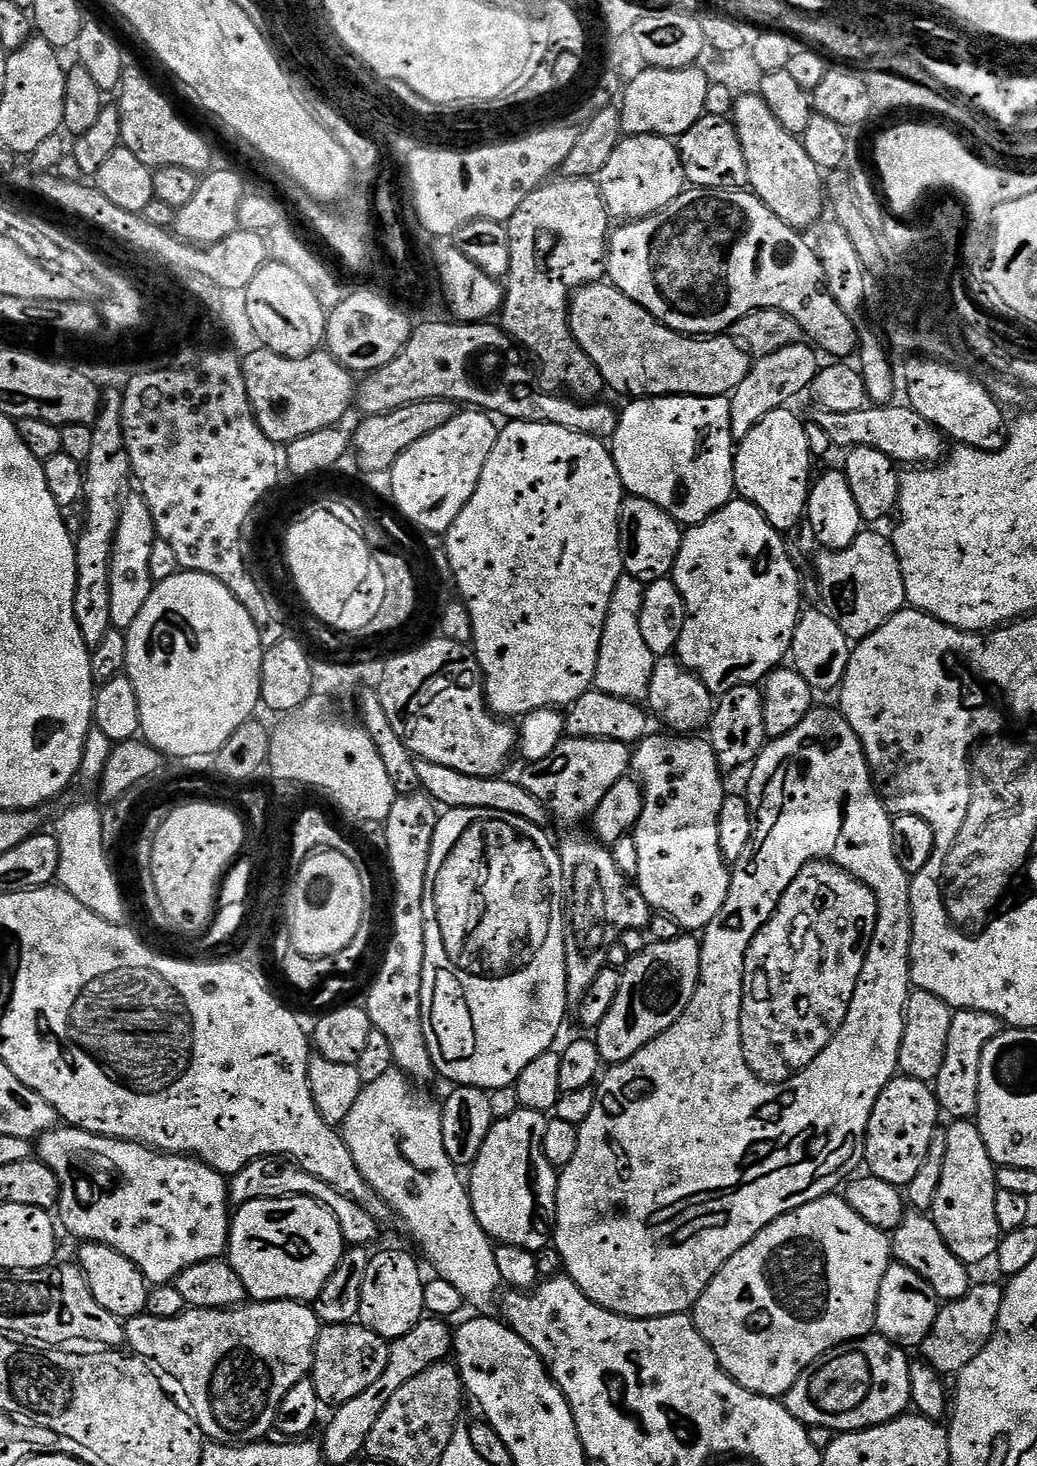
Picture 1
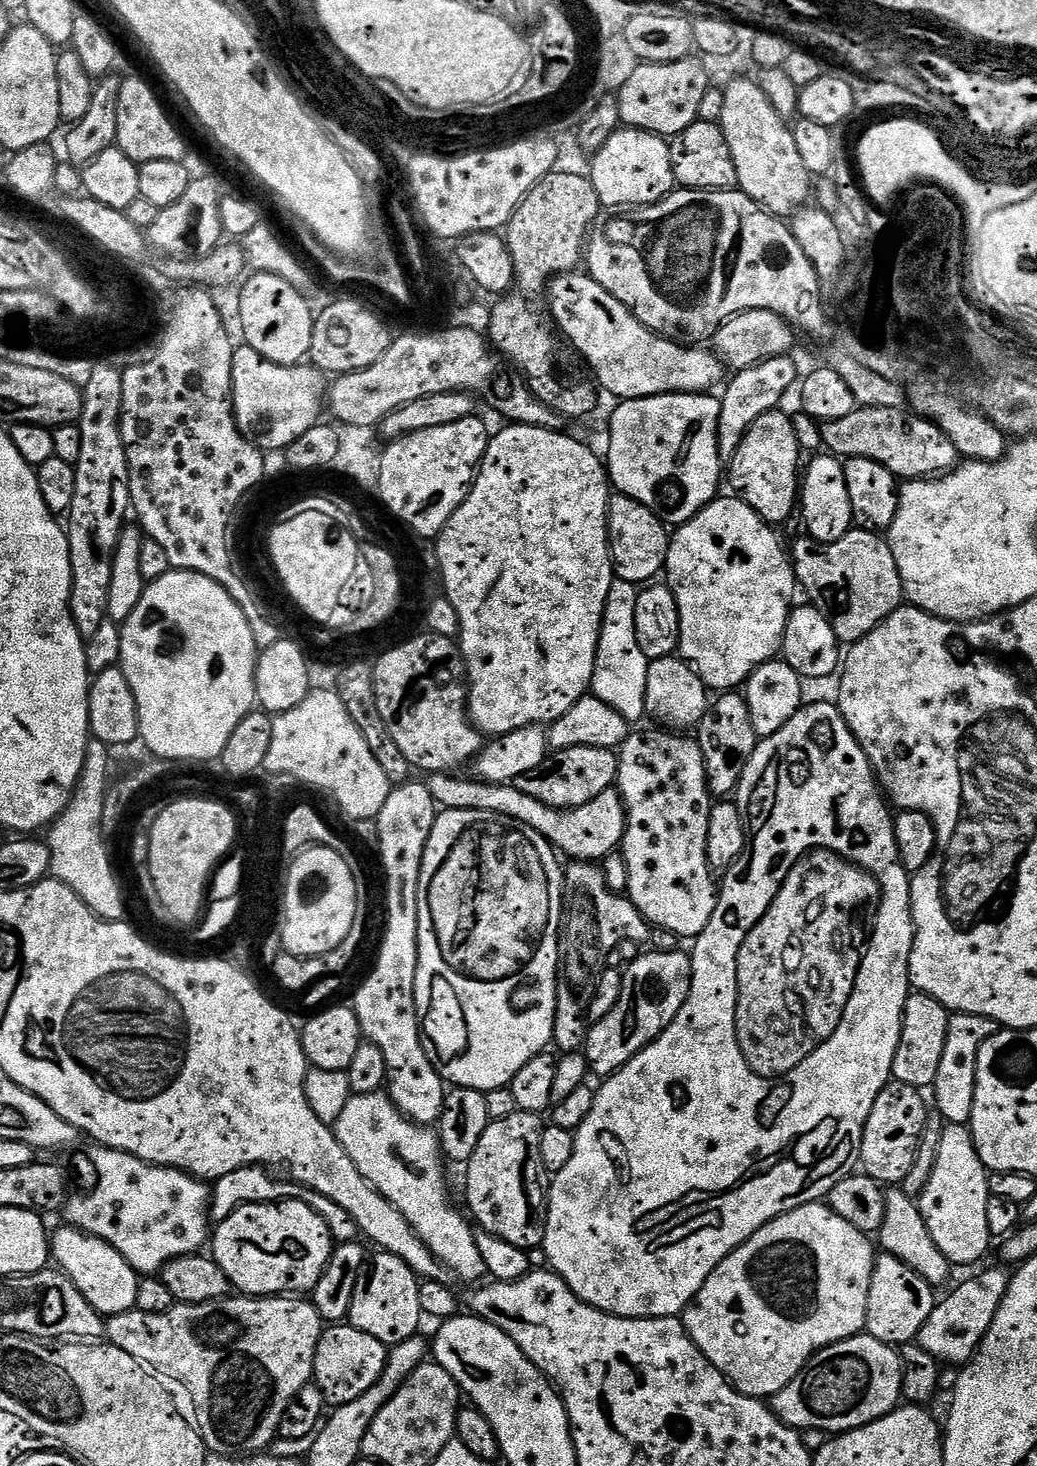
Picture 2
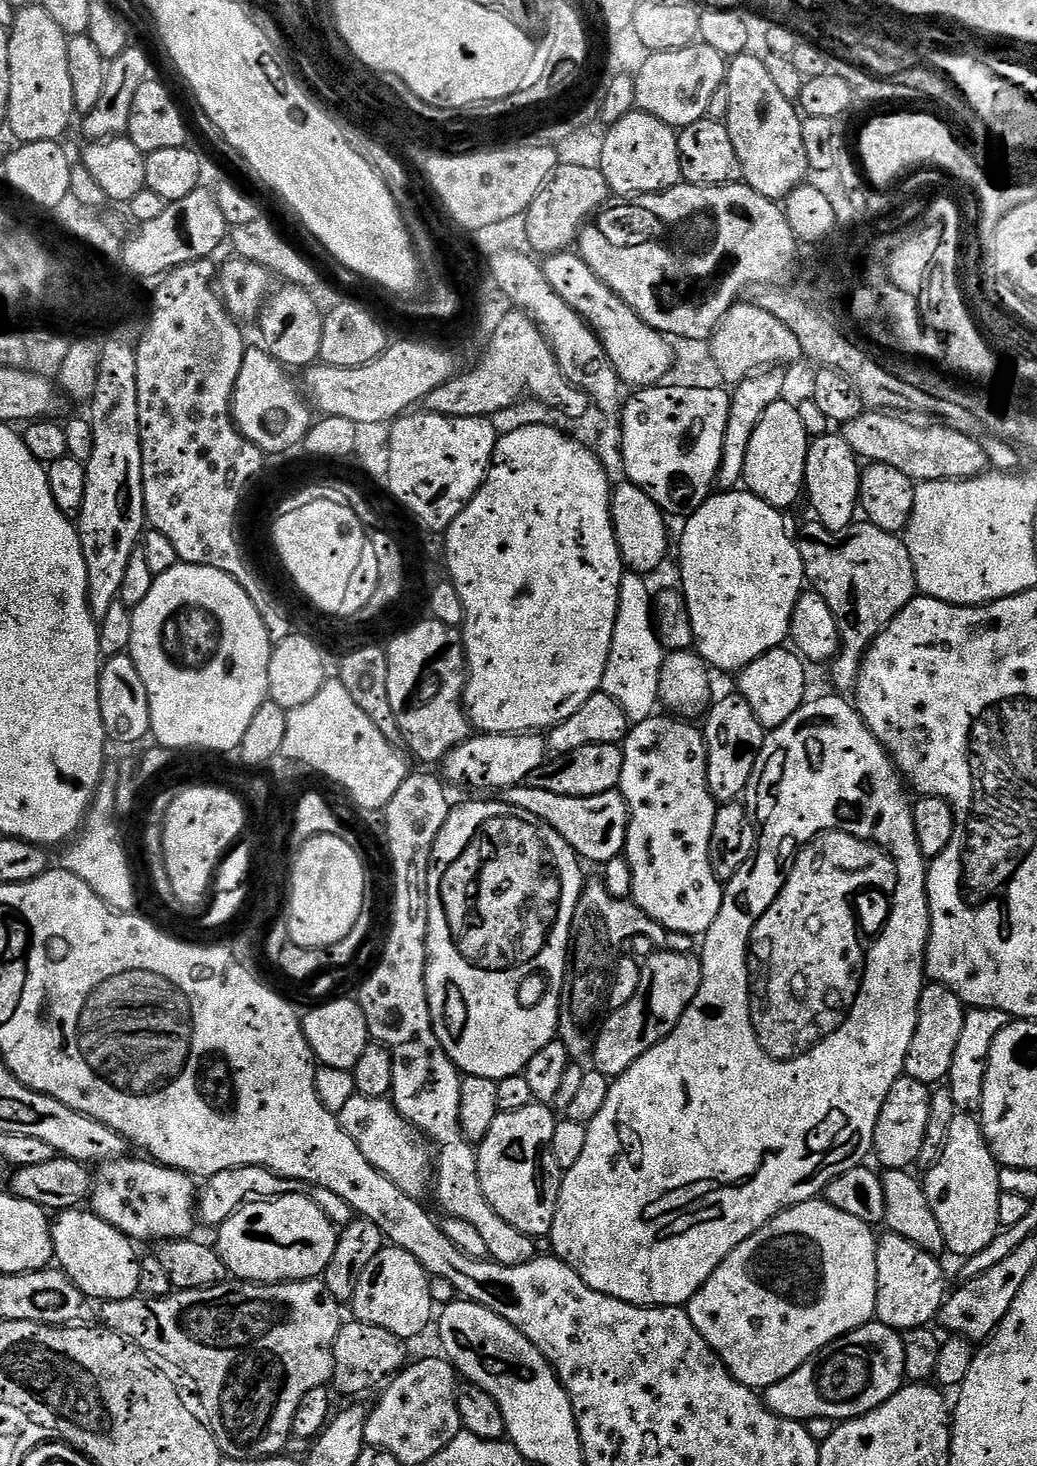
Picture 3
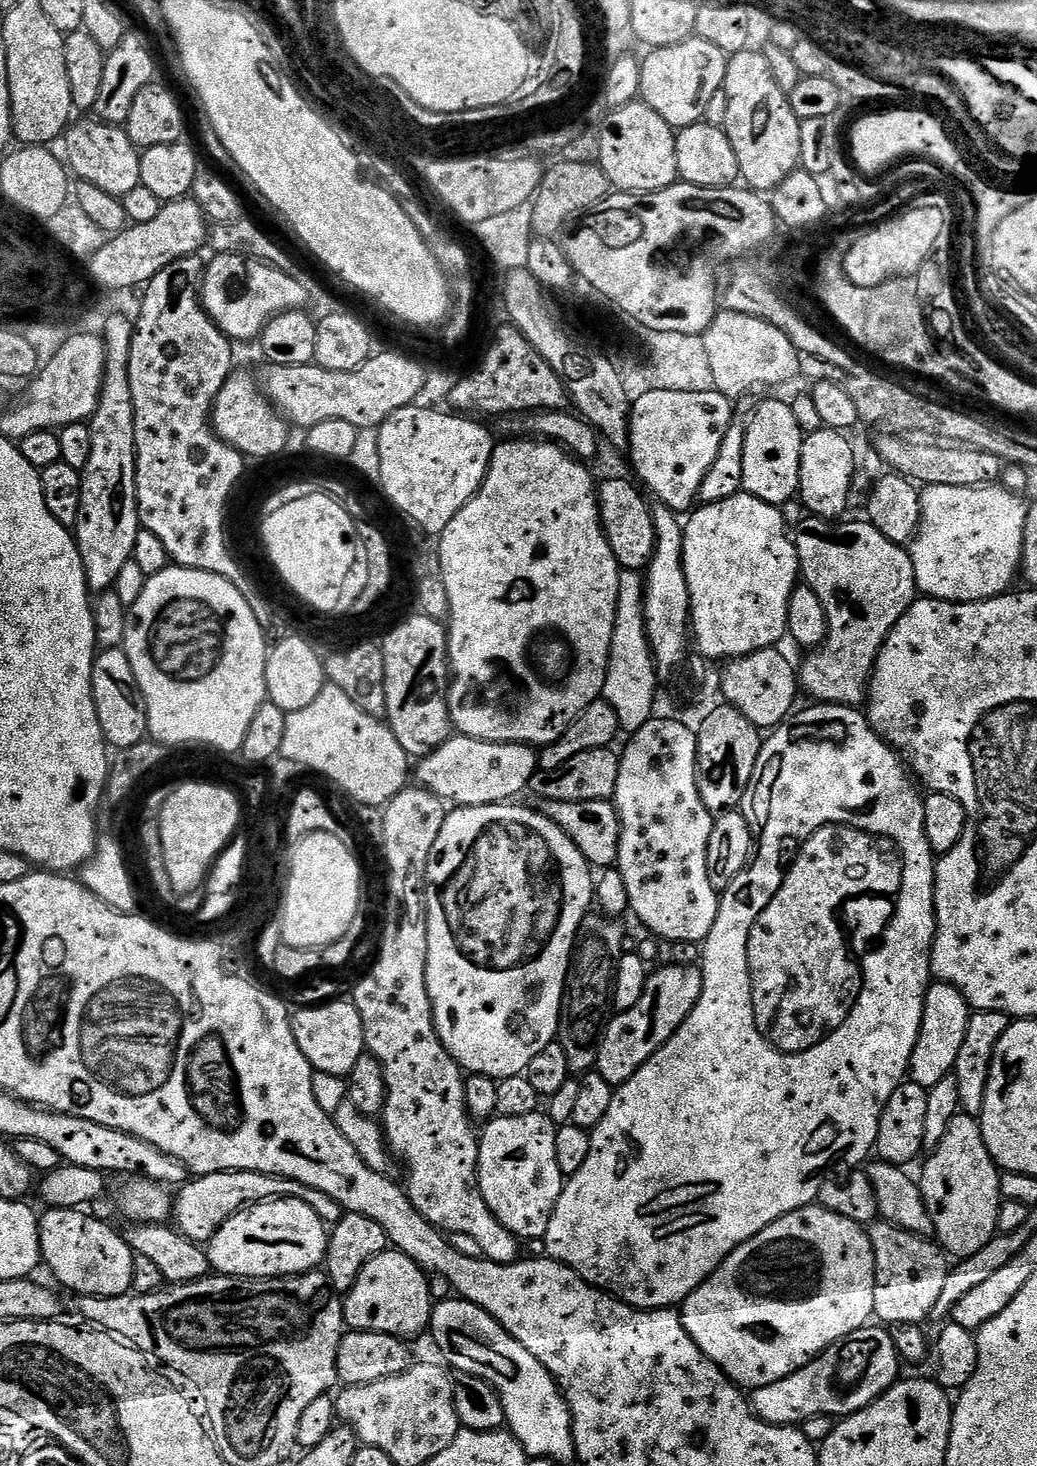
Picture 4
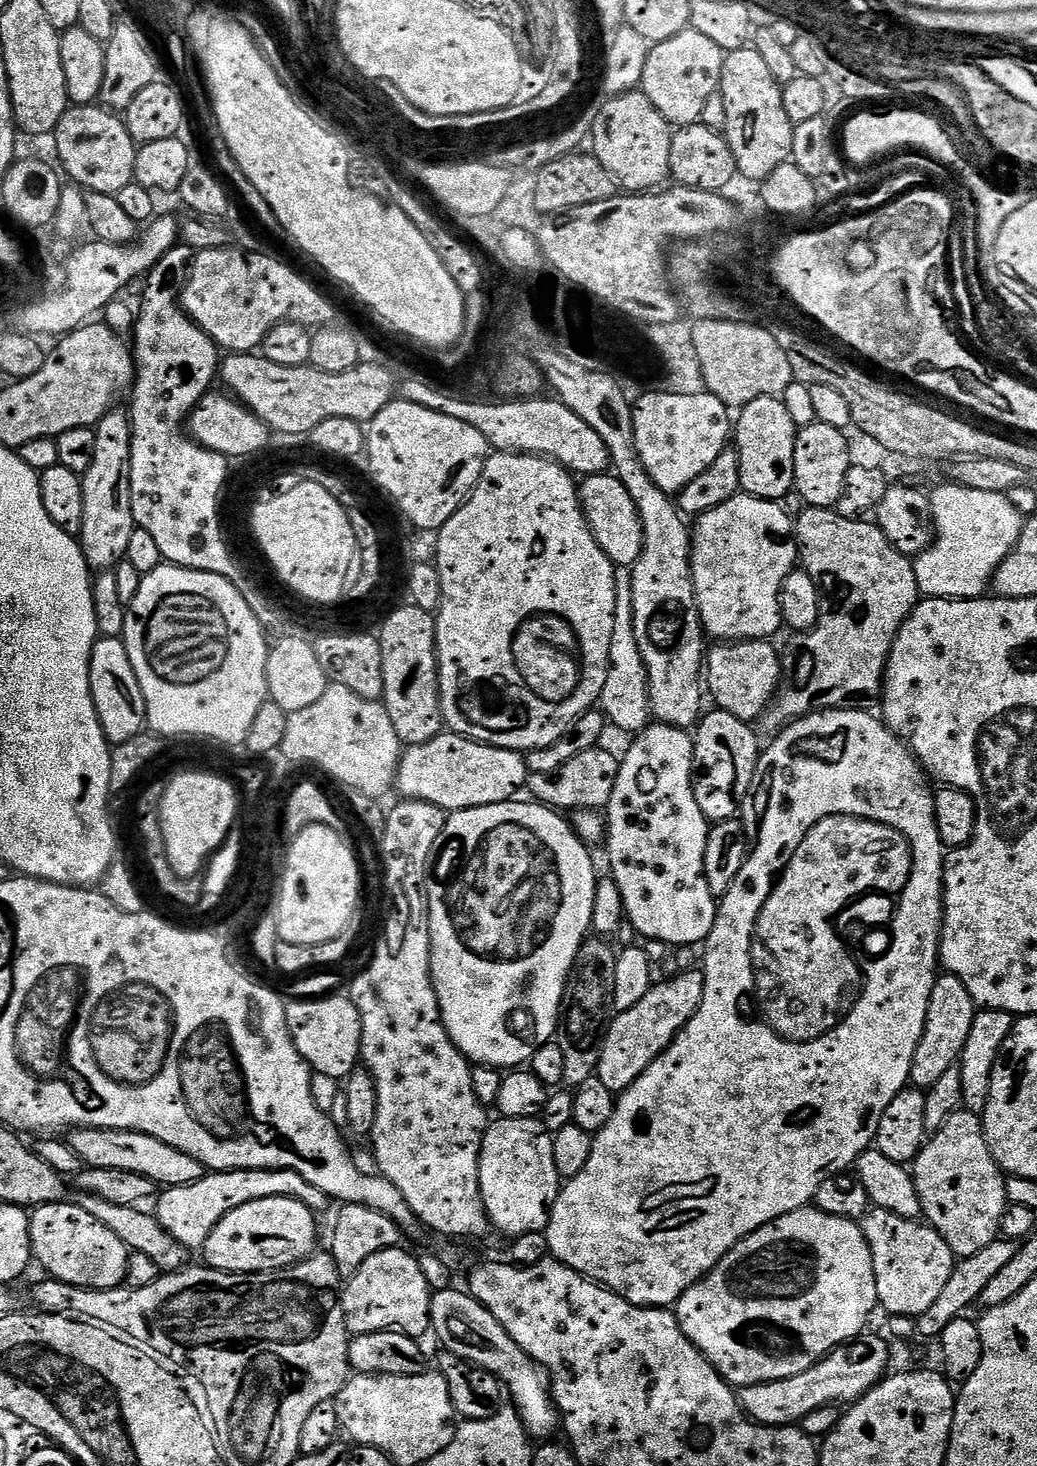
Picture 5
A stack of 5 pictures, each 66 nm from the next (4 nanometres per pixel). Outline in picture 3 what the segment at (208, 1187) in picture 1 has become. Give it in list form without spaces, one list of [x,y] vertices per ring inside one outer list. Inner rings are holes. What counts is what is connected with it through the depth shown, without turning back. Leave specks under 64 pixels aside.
[[[148,1158],[132,1159],[109,1160],[95,1169],[90,1180],[91,1211],[133,1242],[171,1242],[191,1237],[198,1196],[194,1188],[192,1192],[190,1177]]]

